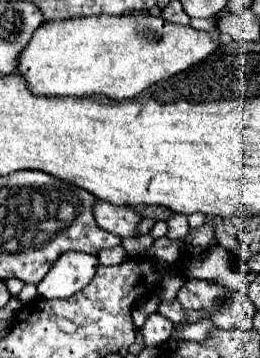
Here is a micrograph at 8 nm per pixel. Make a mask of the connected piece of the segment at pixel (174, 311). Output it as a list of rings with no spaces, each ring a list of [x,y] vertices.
[[[177,297],[173,301],[159,301],[159,309],[161,315],[165,315],[169,321],[173,321],[175,325],[177,323],[189,323],[189,321],[195,321],[195,319],[201,319],[201,317],[209,317],[207,313],[201,313],[201,311],[185,311]]]

